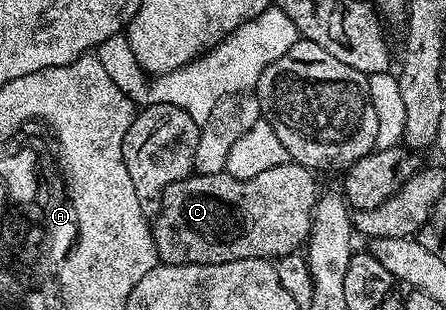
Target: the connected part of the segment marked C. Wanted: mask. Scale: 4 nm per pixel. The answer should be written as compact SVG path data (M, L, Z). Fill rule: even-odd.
M287 163L271 166L255 178L235 178L223 171L219 174L198 176L190 174L185 179L167 186L161 195L161 205L152 217L153 241L157 258L163 264L222 264L232 260L268 260L285 256L308 241L313 225L313 208L317 205L319 187L310 169L302 164Z

